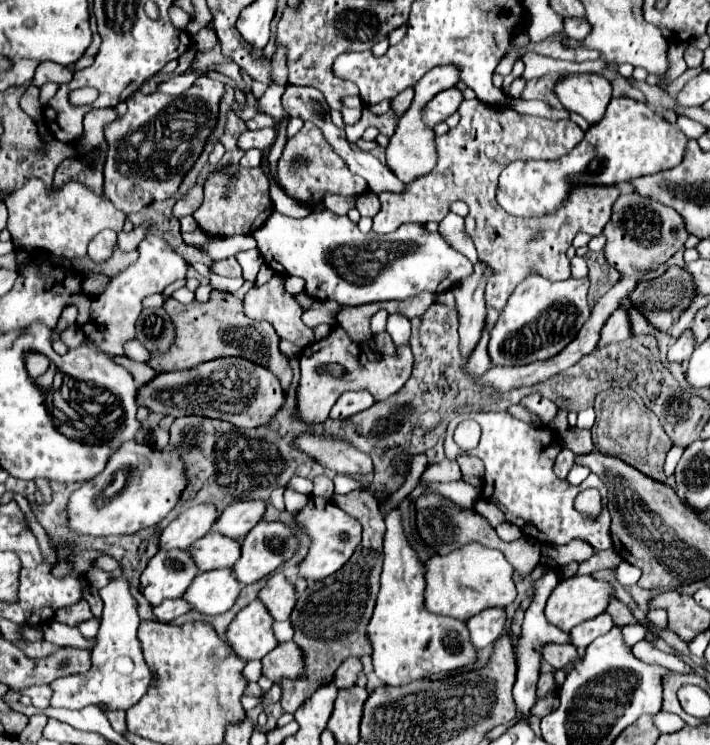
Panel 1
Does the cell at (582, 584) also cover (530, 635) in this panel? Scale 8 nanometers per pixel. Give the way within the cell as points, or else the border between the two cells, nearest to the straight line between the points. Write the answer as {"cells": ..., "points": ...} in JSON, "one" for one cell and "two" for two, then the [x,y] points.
{"cells":"two","points":[[561,579],[557,588],[551,593],[546,602],[544,614],[554,626],[563,631],[570,632]]}

